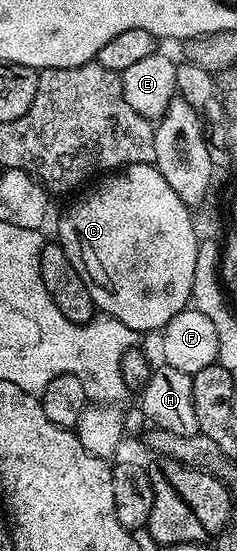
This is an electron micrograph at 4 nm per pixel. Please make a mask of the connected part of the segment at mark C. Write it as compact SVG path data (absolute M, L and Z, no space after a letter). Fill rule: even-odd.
M151 163L130 164L122 169L116 170L114 173L108 174L106 177L100 178L98 182L99 181L100 183L97 184L88 195L81 196L80 199L60 217L57 241L62 245L65 257L71 262L73 269L77 269L81 281L85 281L85 285L89 289L89 297L104 316L121 321L121 325L125 325L137 333L155 330L155 332L158 332L166 326L175 314L181 313L183 309L192 302L191 290L193 289L193 273L194 266L197 262L199 243L199 237L195 235L192 208L188 207L185 201L181 201L181 197L177 197L177 193L173 193L173 188L170 187L169 181L165 181L165 177L161 177L161 173Z

